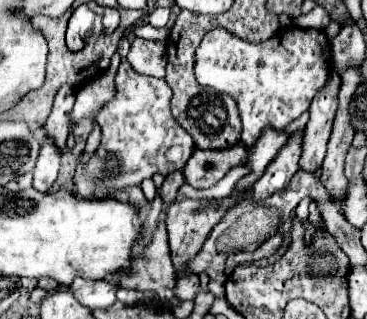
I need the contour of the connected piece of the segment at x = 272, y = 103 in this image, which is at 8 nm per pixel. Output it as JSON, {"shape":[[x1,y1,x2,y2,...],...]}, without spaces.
{"shape":[[226,28,210,30,196,48,194,74,198,84,234,98,242,118,242,140,246,146,258,138,262,128,284,128,304,110,326,86,332,72,328,38,314,28,280,28,272,38,250,44]]}

